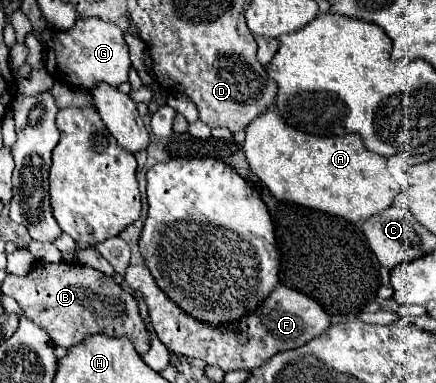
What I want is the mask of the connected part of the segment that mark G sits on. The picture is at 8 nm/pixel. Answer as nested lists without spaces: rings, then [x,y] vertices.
[[[92,16],[76,18],[74,26],[68,30],[58,30],[52,26],[44,28],[40,40],[46,46],[46,70],[54,80],[86,90],[100,82],[110,84],[114,88],[122,82],[128,82],[128,46],[124,42],[124,32],[114,22]]]

